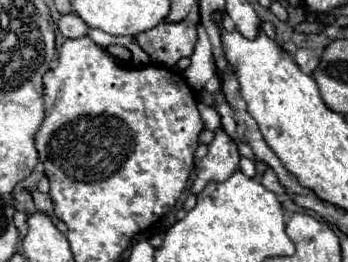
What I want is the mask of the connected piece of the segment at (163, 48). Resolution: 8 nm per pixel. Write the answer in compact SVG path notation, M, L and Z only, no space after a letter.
M188 19L180 23L160 23L140 33L136 39L152 61L172 67L178 59L192 55L196 45L196 25Z

